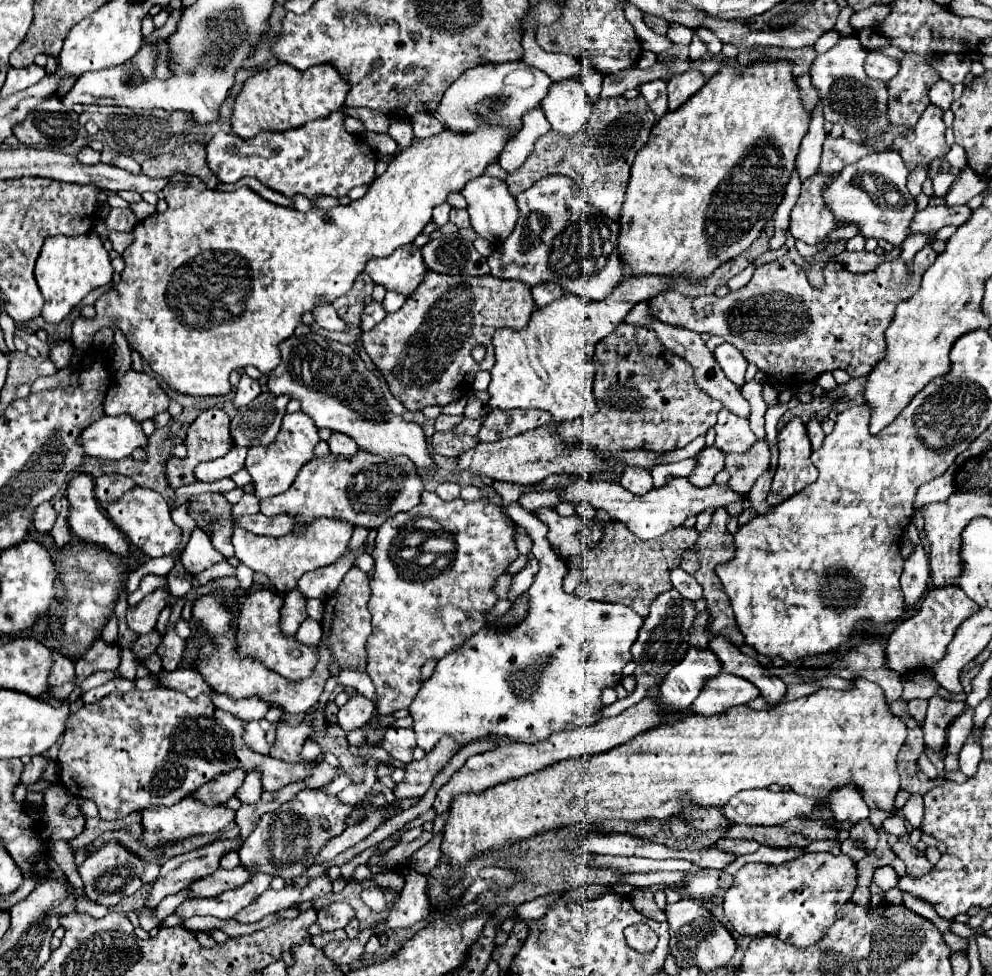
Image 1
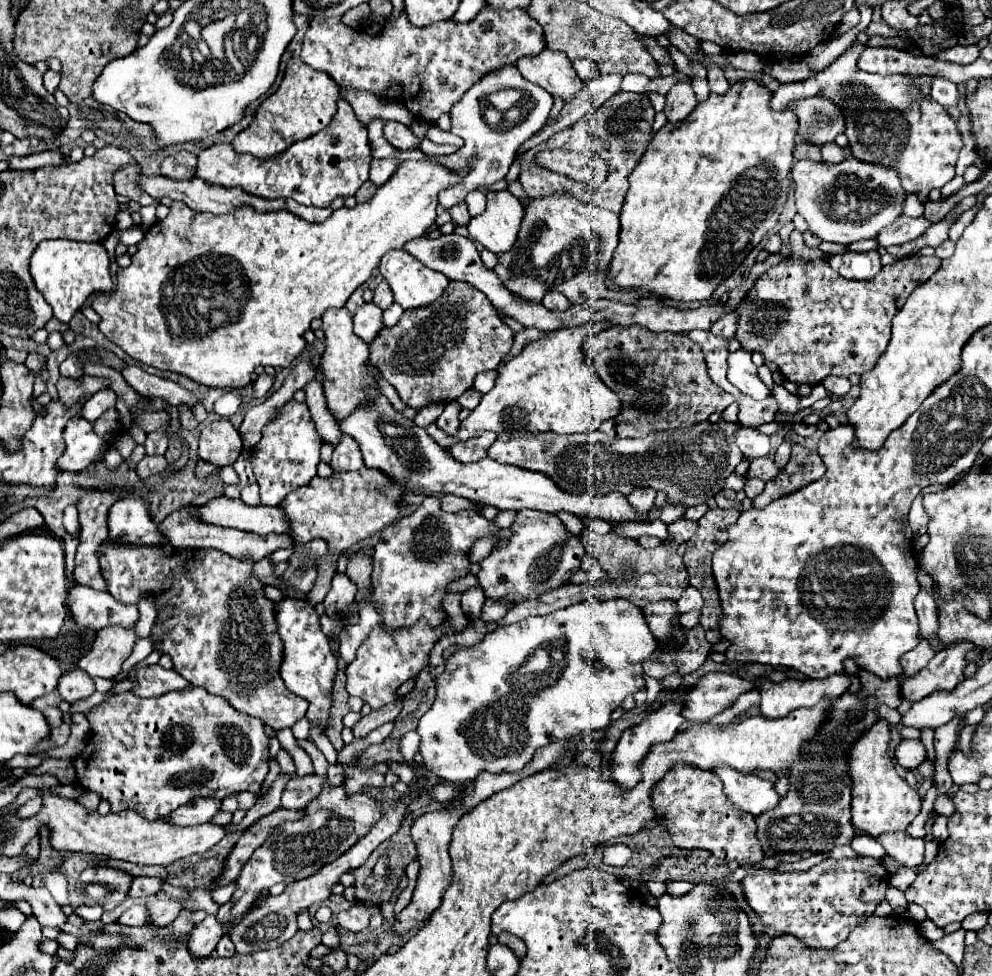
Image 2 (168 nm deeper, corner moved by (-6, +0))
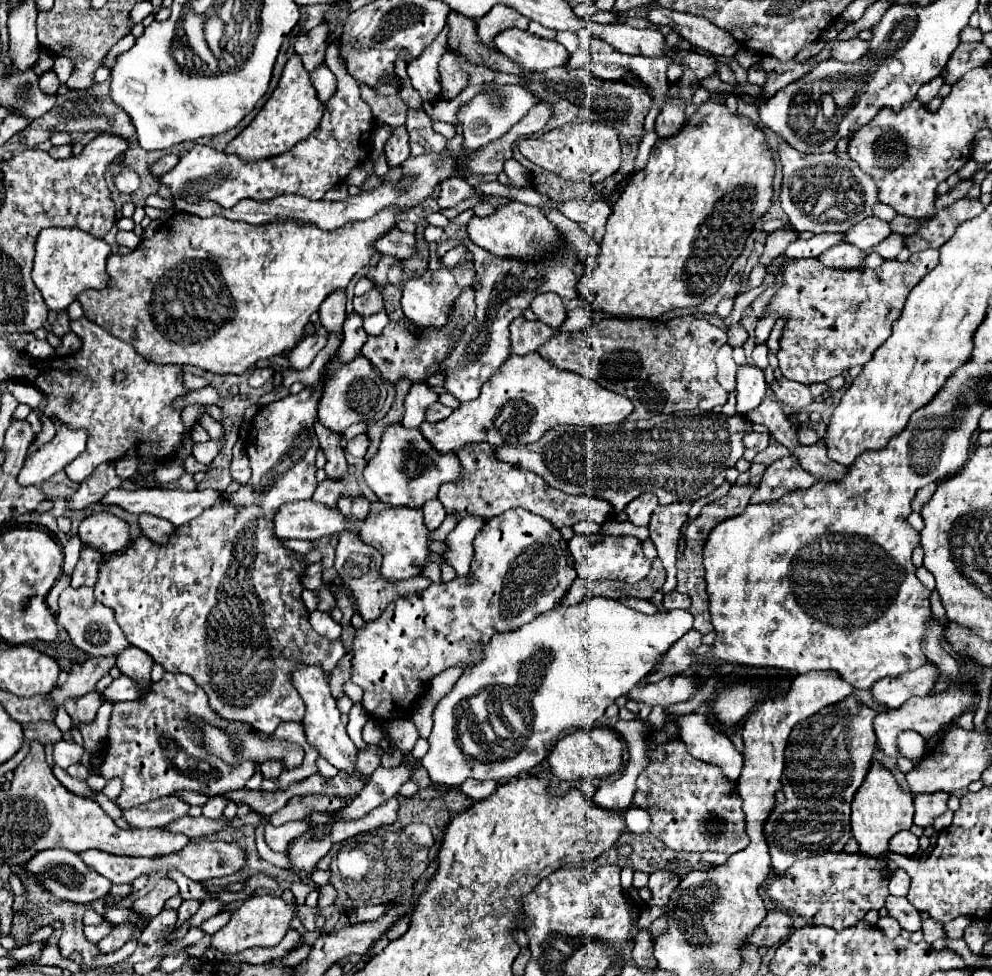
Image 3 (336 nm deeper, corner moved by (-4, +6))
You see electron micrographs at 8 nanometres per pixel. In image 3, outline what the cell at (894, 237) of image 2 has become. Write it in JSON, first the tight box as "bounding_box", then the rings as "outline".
{"bounding_box":[843,218,891,250],"outline":[[[865,218],[865,220],[861,220],[859,224],[855,224],[847,230],[843,234],[843,240],[847,244],[857,246],[859,250],[871,250],[873,246],[877,246],[889,234],[891,234],[889,222],[883,222],[879,218]]]}

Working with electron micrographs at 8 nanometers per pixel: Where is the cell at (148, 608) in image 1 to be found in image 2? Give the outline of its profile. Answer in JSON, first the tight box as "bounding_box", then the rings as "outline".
{"bounding_box":[79,624,137,678],"outline":[[[135,624],[131,628],[107,626],[97,634],[93,648],[79,660],[79,668],[91,678],[115,678],[121,672],[121,664],[131,656],[137,644]]]}

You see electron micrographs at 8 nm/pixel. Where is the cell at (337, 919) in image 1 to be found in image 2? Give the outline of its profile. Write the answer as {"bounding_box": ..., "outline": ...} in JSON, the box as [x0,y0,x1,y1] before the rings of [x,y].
{"bounding_box":[337,904,371,932],"outline":[[[353,904],[351,908],[341,910],[337,914],[337,926],[351,932],[359,932],[369,926],[369,918],[371,918],[371,912],[365,904]]]}

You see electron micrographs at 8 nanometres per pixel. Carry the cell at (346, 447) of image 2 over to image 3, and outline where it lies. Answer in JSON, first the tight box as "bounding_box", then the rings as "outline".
{"bounding_box":[347,434,369,458],"outline":[[[359,434],[359,436],[355,436],[353,440],[349,440],[347,442],[347,452],[349,454],[353,454],[355,458],[363,458],[365,456],[365,452],[367,452],[367,448],[369,448],[369,438],[367,438],[367,434]]]}

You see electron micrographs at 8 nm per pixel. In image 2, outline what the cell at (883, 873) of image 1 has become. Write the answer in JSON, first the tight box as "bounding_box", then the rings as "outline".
{"bounding_box":[887,886,907,908],"outline":[[[887,886],[887,902],[895,908],[895,906],[907,906],[907,900],[905,900],[905,896],[903,896],[903,892],[899,890],[899,888],[895,888],[895,886]]]}

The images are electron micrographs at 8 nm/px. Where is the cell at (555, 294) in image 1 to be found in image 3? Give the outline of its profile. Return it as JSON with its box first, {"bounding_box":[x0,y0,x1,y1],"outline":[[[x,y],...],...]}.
{"bounding_box":[529,292,567,330],"outline":[[[553,292],[537,294],[537,296],[533,298],[533,302],[531,302],[529,308],[533,310],[533,314],[535,314],[535,318],[537,318],[539,322],[547,324],[547,326],[553,328],[553,330],[557,330],[557,328],[563,324],[565,316],[567,316],[563,300],[561,300],[557,294],[553,294]]]}

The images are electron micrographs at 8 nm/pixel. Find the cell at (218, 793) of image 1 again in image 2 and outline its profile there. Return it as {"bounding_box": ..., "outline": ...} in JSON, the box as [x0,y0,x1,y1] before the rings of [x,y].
{"bounding_box":[167,800,221,826],"outline":[[[191,800],[183,806],[179,806],[175,812],[171,812],[167,818],[173,822],[173,824],[179,824],[179,826],[193,826],[193,824],[203,824],[203,822],[209,822],[215,812],[219,812],[221,808],[221,800]]]}

